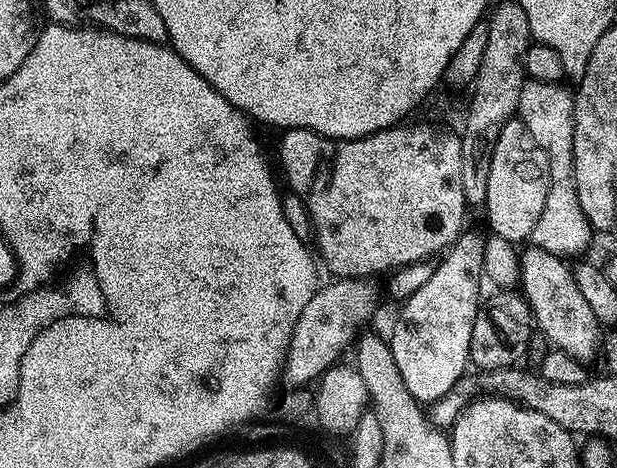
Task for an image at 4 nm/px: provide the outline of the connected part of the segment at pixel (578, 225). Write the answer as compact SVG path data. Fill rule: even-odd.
M527 80L520 90L517 116L523 120L536 139L537 146L547 152L551 171L551 185L548 188L548 197L545 198L544 210L537 219L536 228L532 230L530 239L534 247L570 256L569 254L583 252L590 246L593 229L585 218L585 210L581 210L581 202L577 202L573 178L575 98L570 87L568 89L563 87L562 83Z

